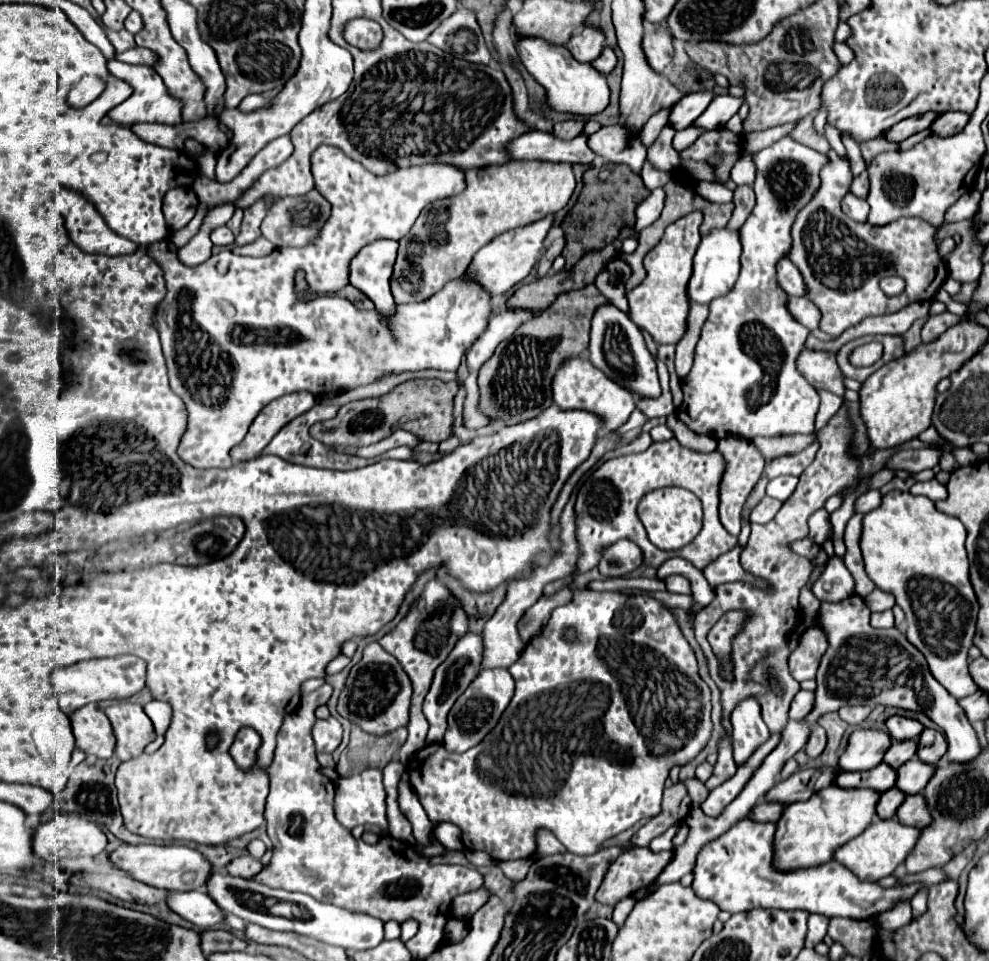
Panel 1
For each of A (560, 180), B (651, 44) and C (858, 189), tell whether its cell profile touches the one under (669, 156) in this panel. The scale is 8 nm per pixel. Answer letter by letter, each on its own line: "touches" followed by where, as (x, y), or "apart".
A: apart
B: apart
C: apart

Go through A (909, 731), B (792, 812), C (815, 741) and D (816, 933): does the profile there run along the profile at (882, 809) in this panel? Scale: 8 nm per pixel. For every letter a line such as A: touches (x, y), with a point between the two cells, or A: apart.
A: apart
B: touches (875, 806)
C: apart
D: apart

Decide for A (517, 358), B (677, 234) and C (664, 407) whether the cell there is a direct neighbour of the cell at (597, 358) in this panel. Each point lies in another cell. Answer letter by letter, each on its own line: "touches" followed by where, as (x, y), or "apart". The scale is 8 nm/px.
A: touches (590, 323)
B: touches (632, 322)
C: touches (659, 384)

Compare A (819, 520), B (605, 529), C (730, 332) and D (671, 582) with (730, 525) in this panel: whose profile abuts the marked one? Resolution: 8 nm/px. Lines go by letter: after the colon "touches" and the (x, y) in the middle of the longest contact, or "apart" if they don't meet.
A: apart
B: touches (718, 497)
C: touches (734, 436)
D: apart

